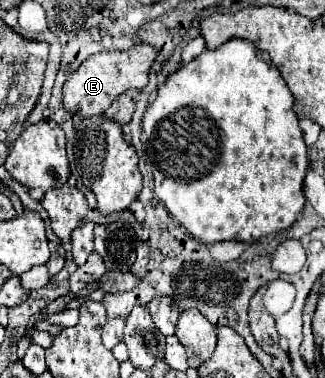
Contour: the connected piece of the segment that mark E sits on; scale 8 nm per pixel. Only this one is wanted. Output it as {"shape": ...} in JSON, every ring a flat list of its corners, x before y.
{"shape":[[137,43,125,51,101,51,91,55,81,63,81,67,75,73,71,73,63,87,65,109,79,117,103,113,115,101,115,97,119,97,127,89,143,89,147,85,151,65,157,59,157,55,159,49,147,43]]}

